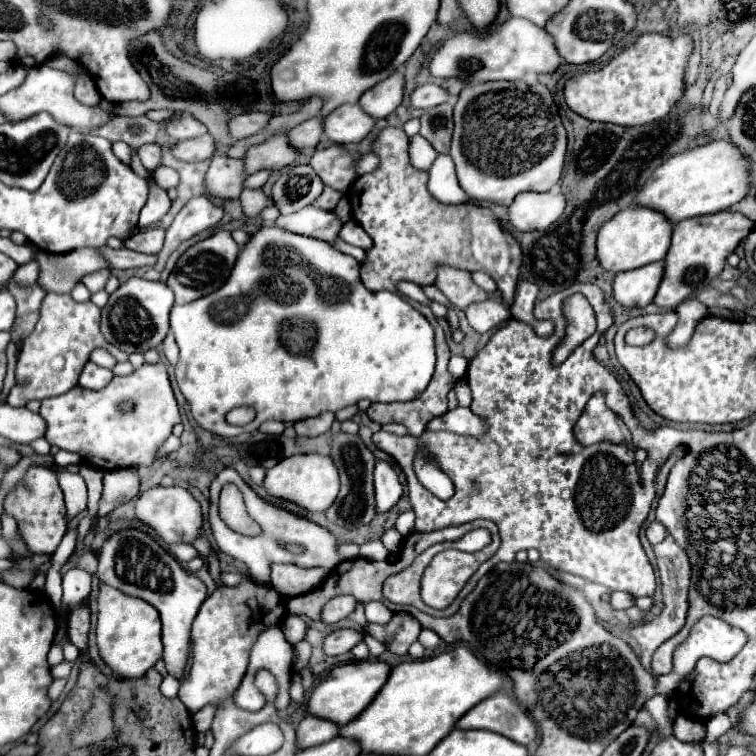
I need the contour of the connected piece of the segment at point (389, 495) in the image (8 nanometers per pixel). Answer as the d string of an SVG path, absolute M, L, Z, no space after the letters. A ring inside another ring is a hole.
M376 462L374 470L374 486L376 486L376 508L378 512L390 510L402 494L402 484L398 480L398 474L390 462Z

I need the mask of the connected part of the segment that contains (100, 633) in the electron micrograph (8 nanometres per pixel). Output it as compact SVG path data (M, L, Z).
M100 584L98 594L98 628L96 642L100 648L102 660L112 668L120 678L142 678L148 668L162 658L162 624L158 610L144 602L142 598L132 598L120 590L114 590L106 584Z

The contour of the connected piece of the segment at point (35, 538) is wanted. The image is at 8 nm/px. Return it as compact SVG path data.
M44 466L28 468L26 476L6 496L4 512L18 522L18 530L22 534L22 540L28 544L32 554L54 554L62 536L66 534L66 528L68 528L62 488L56 480L56 474Z

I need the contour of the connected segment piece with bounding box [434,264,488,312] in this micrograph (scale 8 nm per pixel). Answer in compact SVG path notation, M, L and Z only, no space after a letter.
M438 266L436 268L436 282L434 286L450 300L452 306L458 310L466 310L472 302L484 302L488 294L474 284L472 274L468 270L458 270L452 266Z

